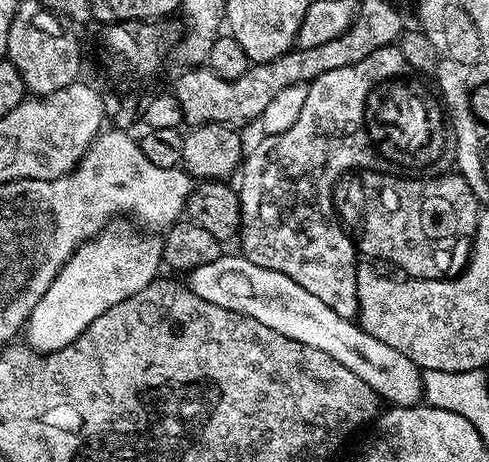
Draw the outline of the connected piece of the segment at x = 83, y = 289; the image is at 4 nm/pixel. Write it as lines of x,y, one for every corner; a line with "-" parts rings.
124,219
103,229
91,241
84,242
60,268
60,274
29,315
26,326
28,348
43,355
74,343
74,339
78,339
98,315
110,311
110,307
122,303
122,299
138,295
138,291
157,280
159,273
156,272
162,269
163,255
164,246
155,232
141,231

